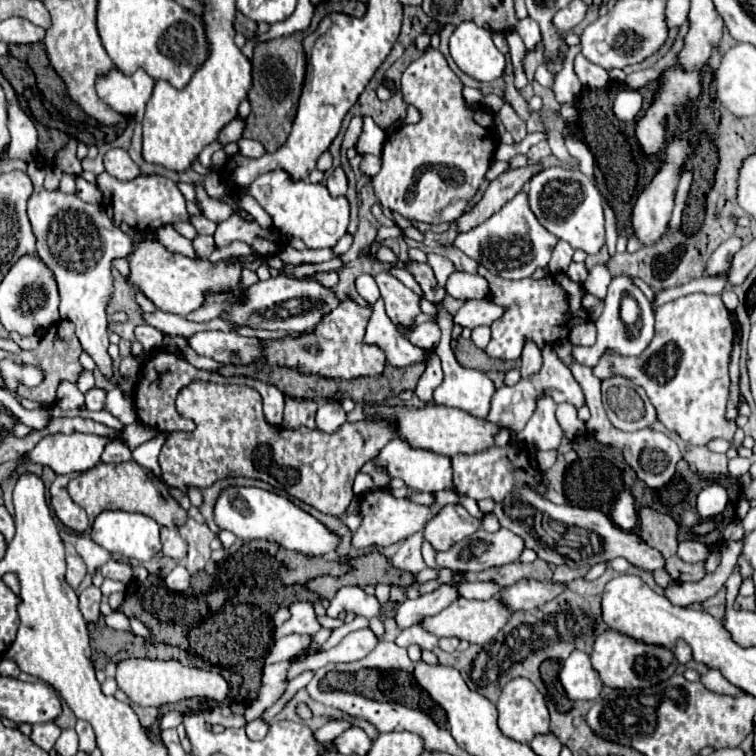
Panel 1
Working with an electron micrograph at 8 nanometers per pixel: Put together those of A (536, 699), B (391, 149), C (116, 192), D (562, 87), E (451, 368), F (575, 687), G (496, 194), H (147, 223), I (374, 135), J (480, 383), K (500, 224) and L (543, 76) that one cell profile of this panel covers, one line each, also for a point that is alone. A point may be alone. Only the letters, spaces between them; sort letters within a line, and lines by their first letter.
A
B
C H
D
E J
F
G
I
K
L

